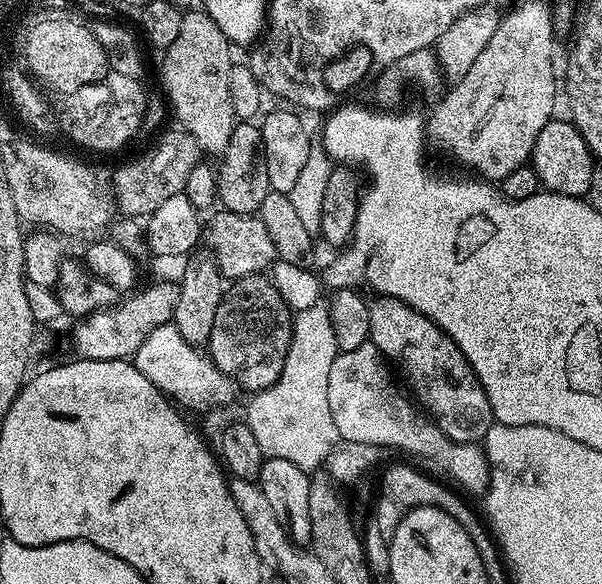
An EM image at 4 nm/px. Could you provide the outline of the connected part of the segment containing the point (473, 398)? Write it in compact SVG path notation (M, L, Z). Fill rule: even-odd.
M383 295L374 300L369 303L369 342L381 350L390 364L396 367L397 363L398 369L409 382L408 390L415 399L417 394L416 402L428 412L437 428L448 439L457 443L484 440L495 420L487 401L487 393L483 393L483 385L479 377L475 377L459 345L455 345L455 341L451 341L451 337L447 337L439 325L403 301L391 295Z

